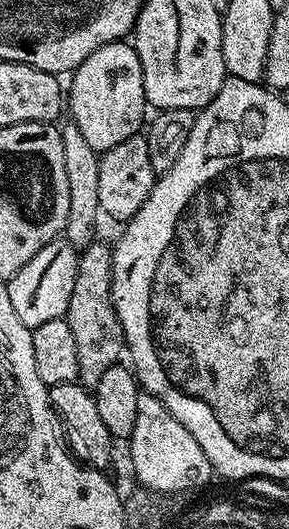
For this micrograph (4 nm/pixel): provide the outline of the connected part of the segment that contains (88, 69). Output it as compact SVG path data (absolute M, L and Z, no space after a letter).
M116 42L101 46L89 54L85 62L79 64L70 80L70 119L95 152L102 154L113 146L140 135L144 127L143 111L148 111L149 105L143 85L141 62L130 43Z

